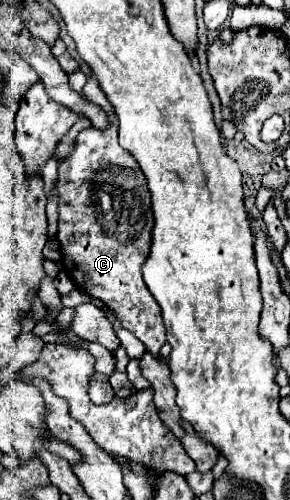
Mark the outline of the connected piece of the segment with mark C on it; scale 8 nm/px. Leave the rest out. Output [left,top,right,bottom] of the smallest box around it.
[58,77,166,355]

